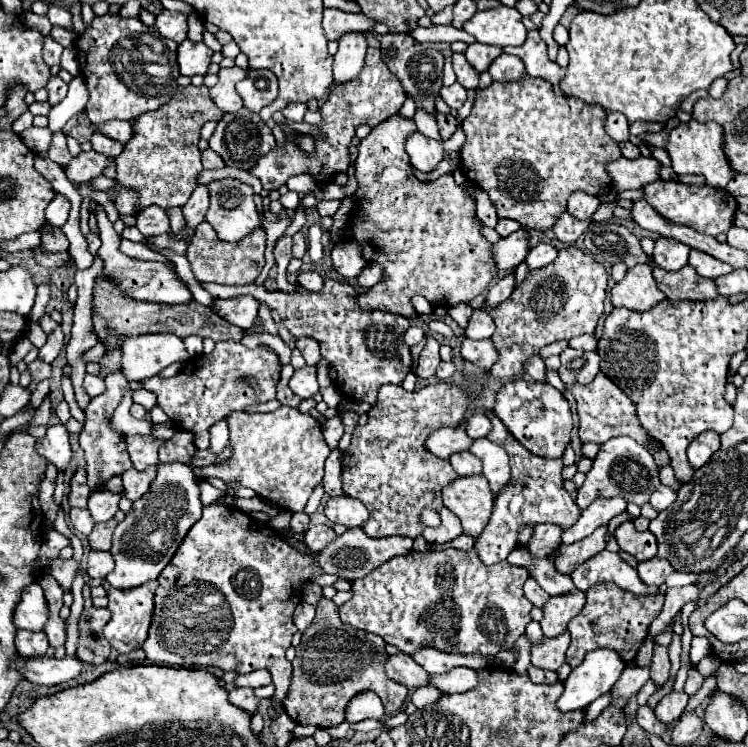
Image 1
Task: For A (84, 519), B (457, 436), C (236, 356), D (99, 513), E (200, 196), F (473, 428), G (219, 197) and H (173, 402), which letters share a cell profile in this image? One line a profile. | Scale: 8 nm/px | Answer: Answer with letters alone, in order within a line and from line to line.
A
B
C H
D
E
F
G

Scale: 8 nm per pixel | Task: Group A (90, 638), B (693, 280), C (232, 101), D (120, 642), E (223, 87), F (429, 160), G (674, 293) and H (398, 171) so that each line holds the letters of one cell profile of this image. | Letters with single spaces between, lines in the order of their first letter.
A
B G
C E
D
F
H

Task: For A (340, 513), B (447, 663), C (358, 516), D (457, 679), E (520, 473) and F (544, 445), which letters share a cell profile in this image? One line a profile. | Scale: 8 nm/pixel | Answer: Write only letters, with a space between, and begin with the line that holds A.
A C
B
D
E
F

